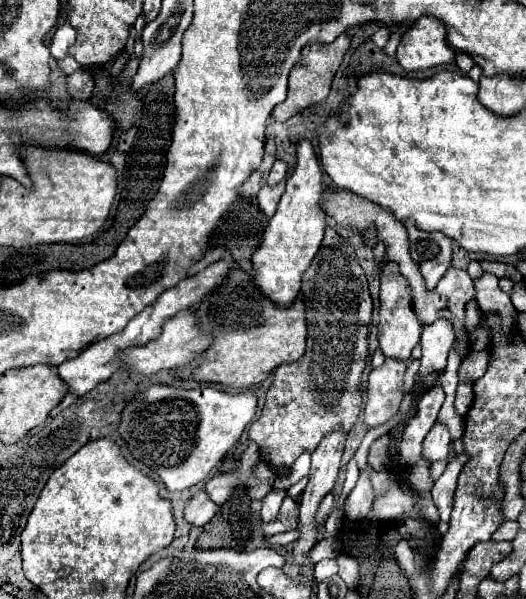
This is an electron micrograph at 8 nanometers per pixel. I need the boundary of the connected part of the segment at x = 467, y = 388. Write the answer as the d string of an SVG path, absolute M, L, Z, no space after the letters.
M461 381L461 383L457 385L454 401L454 408L457 409L457 413L459 413L459 415L465 415L465 413L469 411L469 407L471 407L473 399L475 399L473 383L469 383L469 381Z

